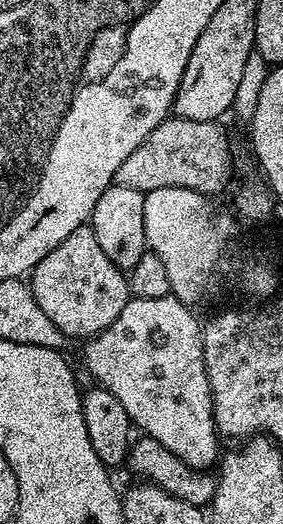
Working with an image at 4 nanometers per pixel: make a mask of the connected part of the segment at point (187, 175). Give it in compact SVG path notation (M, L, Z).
M171 115L161 122L117 167L114 184L133 187L140 193L157 191L157 187L185 187L216 195L231 177L231 141L219 121L181 119Z

